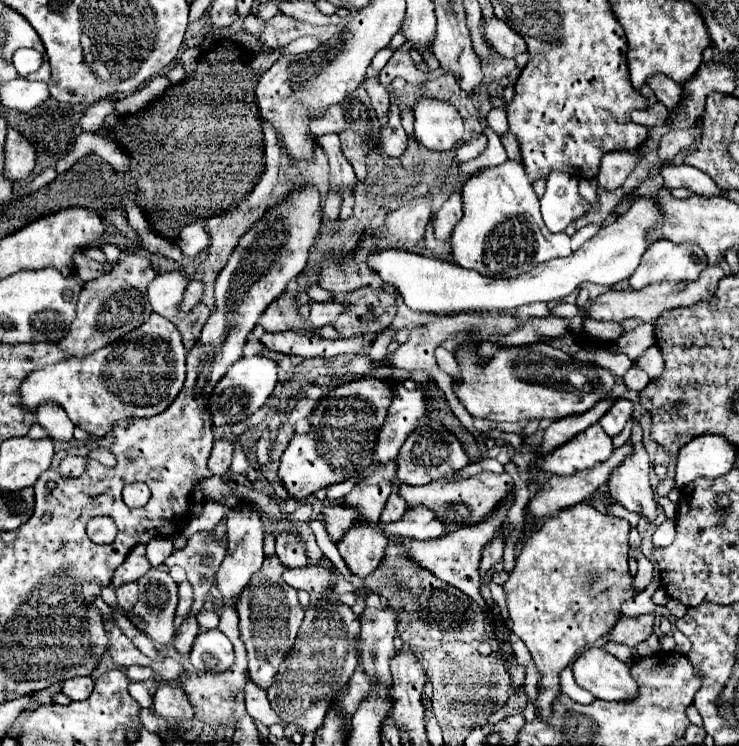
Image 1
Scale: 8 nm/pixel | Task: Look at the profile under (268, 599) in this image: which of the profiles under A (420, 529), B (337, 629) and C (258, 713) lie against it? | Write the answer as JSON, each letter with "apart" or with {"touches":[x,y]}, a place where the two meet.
{"A":"apart","B":{"touches":[289,652]},"C":{"touches":[255,684]}}

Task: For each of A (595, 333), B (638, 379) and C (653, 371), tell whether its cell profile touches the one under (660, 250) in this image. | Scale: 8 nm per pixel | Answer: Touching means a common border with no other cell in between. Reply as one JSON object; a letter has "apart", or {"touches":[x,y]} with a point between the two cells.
{"A":"apart","B":"apart","C":"apart"}

